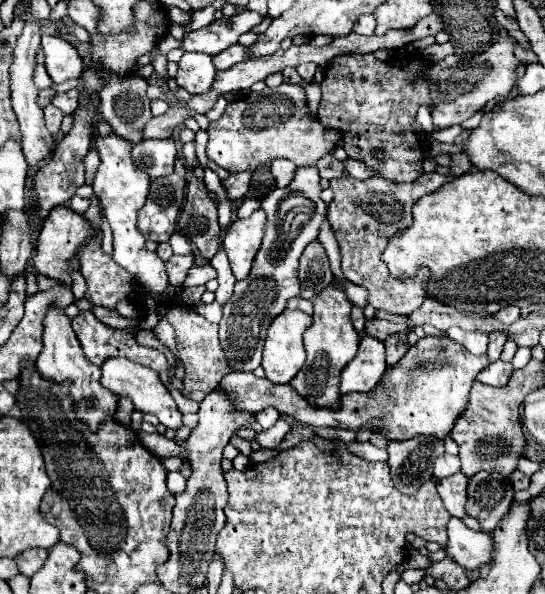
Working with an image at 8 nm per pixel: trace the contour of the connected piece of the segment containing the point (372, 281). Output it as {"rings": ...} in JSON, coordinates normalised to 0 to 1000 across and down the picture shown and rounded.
{"rings":[[[776,293],[761,306],[732,310],[706,300],[681,300],[681,303],[651,303],[651,300],[611,300],[604,303],[604,316],[611,320],[615,333],[604,343],[604,374],[615,391],[615,401],[626,418],[626,451],[640,475],[666,481],[677,492],[677,512],[684,519],[703,519],[717,529],[750,529],[776,512],[776,475],[769,468],[758,471],[725,471],[717,468],[706,441],[699,438],[699,424],[710,414],[710,404],[754,380],[758,364],[754,350],[772,333],[798,320],[806,320],[820,296],[809,293]]]}

